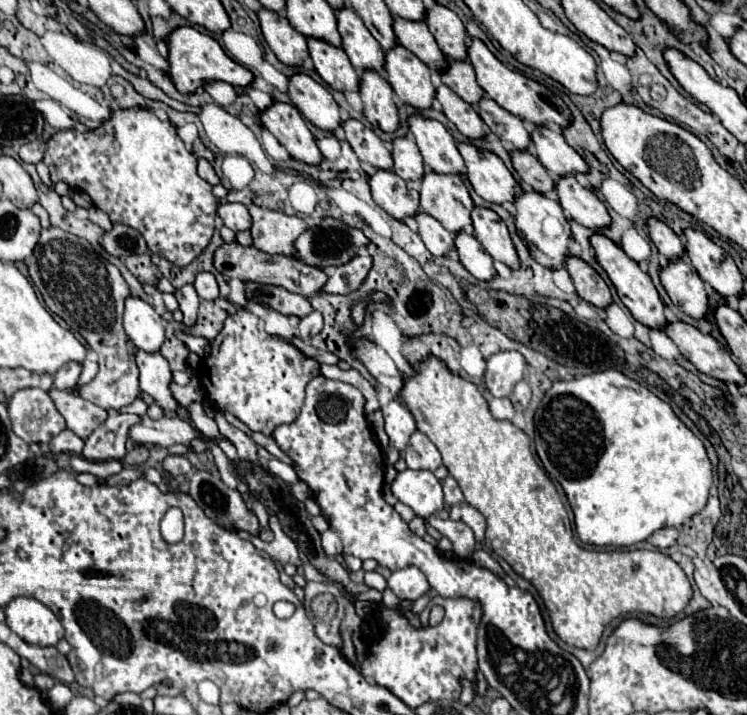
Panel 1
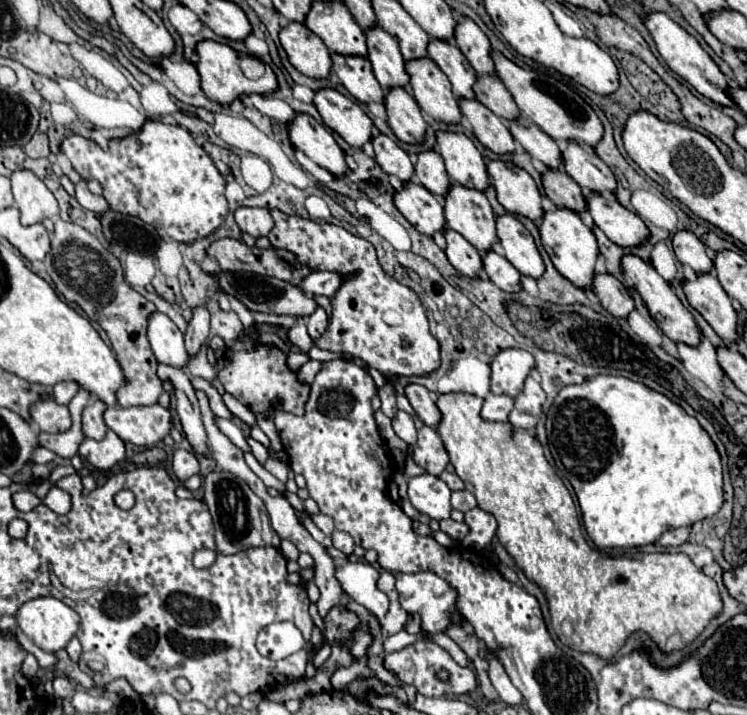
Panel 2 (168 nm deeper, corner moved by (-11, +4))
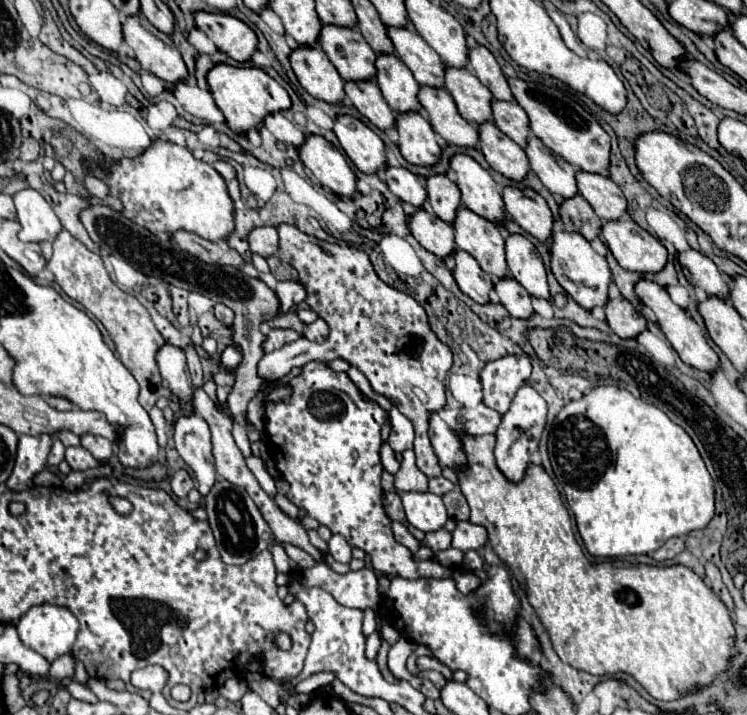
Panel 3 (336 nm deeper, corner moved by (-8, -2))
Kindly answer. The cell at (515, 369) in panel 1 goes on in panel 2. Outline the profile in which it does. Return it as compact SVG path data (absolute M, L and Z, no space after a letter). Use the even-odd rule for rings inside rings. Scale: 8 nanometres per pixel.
M523 348L501 350L491 360L491 392L517 398L533 366L535 358L531 352Z

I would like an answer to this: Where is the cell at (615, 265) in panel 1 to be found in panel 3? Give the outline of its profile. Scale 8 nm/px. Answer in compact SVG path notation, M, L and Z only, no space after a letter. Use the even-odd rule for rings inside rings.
M640 280L640 282L636 284L636 294L638 294L638 298L640 298L646 306L650 306L650 308L654 310L654 314L656 314L656 318L658 318L658 326L662 328L662 332L664 332L666 338L668 338L668 342L670 342L672 348L678 352L678 356L682 358L684 364L688 364L688 366L692 366L692 368L696 368L696 370L708 372L708 374L714 374L714 372L720 368L718 354L708 346L708 342L706 342L706 338L704 338L700 326L698 326L682 308L678 308L678 306L670 300L668 292L666 292L662 286L658 286L656 282Z

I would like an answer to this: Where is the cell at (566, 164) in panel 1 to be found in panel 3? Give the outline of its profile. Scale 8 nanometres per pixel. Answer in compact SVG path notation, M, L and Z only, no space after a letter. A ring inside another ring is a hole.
M578 172L576 182L580 194L588 200L588 204L602 218L602 222L620 220L628 214L628 202L624 194L610 178L590 172Z

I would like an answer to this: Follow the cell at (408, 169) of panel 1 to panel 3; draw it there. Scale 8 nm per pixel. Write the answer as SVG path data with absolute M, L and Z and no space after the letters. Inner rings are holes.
M438 174L426 180L426 190L428 190L428 200L434 214L440 220L452 224L460 208L460 196L462 196L458 186L448 176Z

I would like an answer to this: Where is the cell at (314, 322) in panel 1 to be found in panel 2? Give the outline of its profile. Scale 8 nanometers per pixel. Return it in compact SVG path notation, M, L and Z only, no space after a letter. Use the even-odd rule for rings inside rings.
M317 308L309 318L307 318L307 330L309 330L309 336L313 340L317 340L329 326L329 318L325 314L323 308Z

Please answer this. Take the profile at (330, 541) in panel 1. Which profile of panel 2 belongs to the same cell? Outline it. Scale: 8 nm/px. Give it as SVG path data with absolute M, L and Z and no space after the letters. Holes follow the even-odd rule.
M335 530L333 532L333 546L337 548L337 550L341 550L343 554L353 554L353 548L355 548L355 544L353 544L353 538L347 534L347 532L341 532L341 530Z

